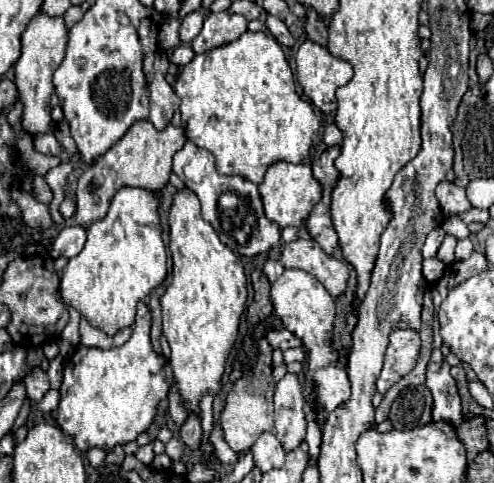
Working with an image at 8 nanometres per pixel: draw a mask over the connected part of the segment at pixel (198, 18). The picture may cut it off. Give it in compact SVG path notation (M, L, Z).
M198 10L190 12L190 14L182 20L182 24L180 24L180 42L182 42L182 44L190 44L192 38L198 36L198 32L202 30L202 20L204 20L204 16L202 16Z

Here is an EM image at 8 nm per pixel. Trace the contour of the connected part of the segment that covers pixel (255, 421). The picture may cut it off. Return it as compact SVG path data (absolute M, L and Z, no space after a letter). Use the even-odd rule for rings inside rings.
M260 342L260 356L256 364L252 366L250 374L244 374L240 380L234 382L232 390L226 396L224 410L220 414L220 424L224 430L224 438L228 446L242 454L252 448L256 438L264 432L274 432L274 406L272 406L272 394L274 394L274 382L272 382L272 348L264 342Z

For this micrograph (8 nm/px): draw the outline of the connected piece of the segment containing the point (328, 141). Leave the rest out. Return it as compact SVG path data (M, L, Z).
M330 124L330 126L326 126L326 130L324 130L322 142L324 142L326 146L340 146L340 144L342 144L342 132L340 132L334 124Z

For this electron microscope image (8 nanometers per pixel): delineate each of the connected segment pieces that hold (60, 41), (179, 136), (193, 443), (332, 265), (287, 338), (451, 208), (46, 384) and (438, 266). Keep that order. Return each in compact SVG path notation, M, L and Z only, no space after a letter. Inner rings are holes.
M42 10L28 22L22 34L22 54L14 64L16 88L24 102L22 124L28 134L32 132L52 132L50 118L50 94L54 92L52 74L64 60L64 50L68 44L68 30L62 16L46 16Z
M148 120L136 122L106 154L102 154L78 178L78 188L76 188L78 210L74 216L76 224L88 228L90 224L102 220L118 188L130 186L130 188L144 188L154 194L160 192L168 184L168 176L172 174L172 158L184 146L184 142L186 142L186 136L182 128L174 128L170 124L168 128L158 132Z
M188 416L186 422L182 424L180 428L180 438L186 446L190 448L198 448L200 446L200 440L202 440L202 426L200 426L200 420L198 416Z
M298 238L290 244L284 244L280 254L280 264L284 268L300 268L310 272L322 282L322 286L332 296L338 296L346 290L346 282L350 274L346 262L334 256L328 256L312 238L308 240Z
M272 330L266 334L266 340L272 348L280 348L282 352L288 348L294 348L294 346L302 346L302 342L288 330Z
M440 182L436 188L436 198L440 202L442 212L466 212L472 208L466 198L466 192L454 182Z
M40 366L32 368L24 376L24 384L26 384L26 392L28 392L30 400L40 400L48 392L48 388L50 388L50 380L48 380L46 372Z
M426 258L424 264L422 264L422 274L424 274L426 282L436 284L436 282L442 278L444 268L446 268L446 266L444 266L438 258Z

